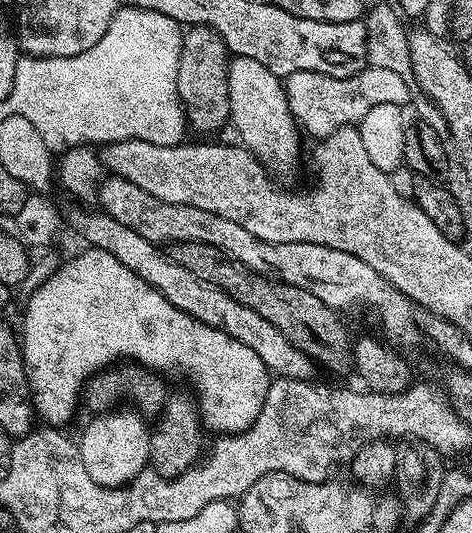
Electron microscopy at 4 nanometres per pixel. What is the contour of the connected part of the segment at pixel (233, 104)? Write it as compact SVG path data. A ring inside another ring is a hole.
M233 57L229 62L229 119L237 128L240 144L260 159L270 174L289 173L301 157L302 130L287 103L282 78L255 59Z

